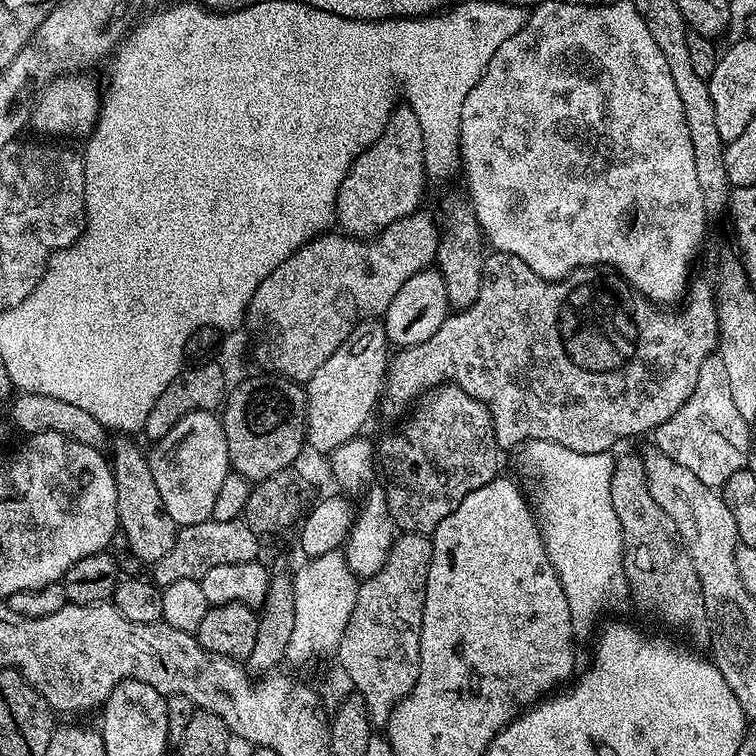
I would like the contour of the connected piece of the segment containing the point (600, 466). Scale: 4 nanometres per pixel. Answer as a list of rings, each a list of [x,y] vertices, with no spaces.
[[[526,440],[519,445],[516,454],[521,474],[532,483],[532,511],[544,539],[546,554],[560,575],[562,590],[570,606],[572,627],[577,633],[588,632],[597,627],[596,611],[603,604],[616,604],[620,596],[629,595],[628,579],[624,577],[624,535],[618,514],[614,514],[614,502],[610,500],[610,478],[616,465],[613,453],[578,454],[578,450],[566,450],[566,446],[558,446],[558,442]]]

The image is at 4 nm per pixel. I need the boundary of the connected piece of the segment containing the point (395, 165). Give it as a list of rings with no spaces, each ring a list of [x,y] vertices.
[[[397,106],[392,109],[392,117],[386,122],[378,142],[371,144],[350,166],[346,178],[342,178],[342,186],[338,186],[335,223],[341,224],[344,227],[341,229],[349,236],[371,238],[380,233],[386,226],[406,218],[412,213],[408,208],[408,188],[416,188],[418,166],[426,166],[424,131],[418,122],[418,114],[414,114],[412,108]]]

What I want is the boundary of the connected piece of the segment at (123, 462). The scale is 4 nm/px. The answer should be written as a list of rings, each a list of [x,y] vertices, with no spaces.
[[[116,434],[111,437],[110,463],[116,487],[116,505],[118,506],[118,528],[128,539],[128,548],[140,560],[155,562],[174,546],[177,524],[164,513],[162,494],[158,494],[158,486],[154,482],[154,474],[150,470],[150,462],[146,452],[135,444],[128,434]]]

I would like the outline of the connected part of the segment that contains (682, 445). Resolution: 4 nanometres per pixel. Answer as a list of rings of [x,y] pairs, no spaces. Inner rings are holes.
[[[713,354],[702,362],[702,370],[698,370],[694,394],[690,394],[678,414],[656,428],[654,444],[674,458],[678,466],[686,466],[686,470],[691,470],[700,481],[706,482],[706,486],[720,490],[730,474],[738,474],[749,467],[752,436],[748,428],[749,420],[742,418],[742,414],[738,414],[738,406],[734,406],[726,362],[720,355]]]

